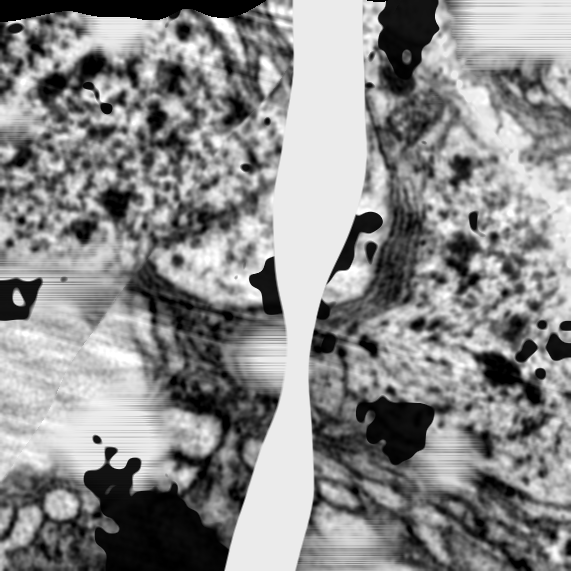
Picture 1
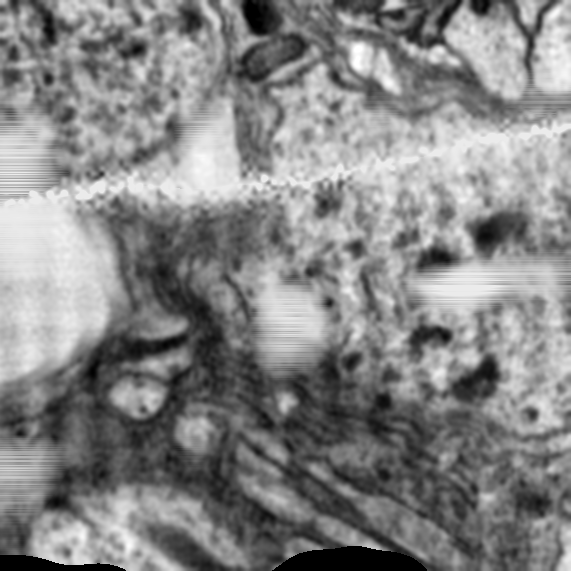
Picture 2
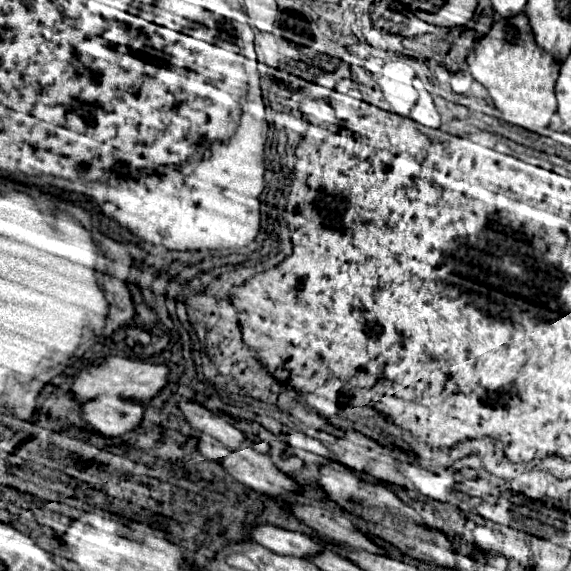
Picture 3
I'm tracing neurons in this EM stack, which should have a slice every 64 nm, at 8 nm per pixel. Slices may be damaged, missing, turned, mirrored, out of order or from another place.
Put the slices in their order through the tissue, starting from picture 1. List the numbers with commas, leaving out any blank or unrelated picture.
1, 3, 2

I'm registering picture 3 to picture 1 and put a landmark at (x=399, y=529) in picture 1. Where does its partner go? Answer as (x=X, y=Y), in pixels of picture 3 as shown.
(x=292, y=463)

